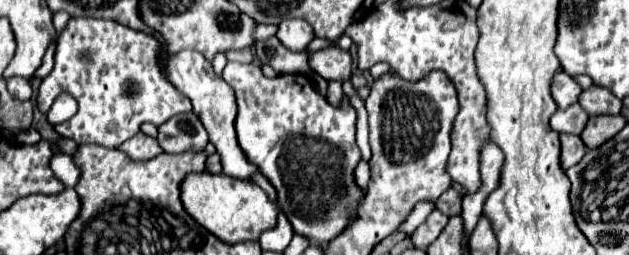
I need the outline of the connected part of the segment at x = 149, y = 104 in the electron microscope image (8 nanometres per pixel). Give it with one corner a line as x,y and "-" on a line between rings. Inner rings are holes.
72,17
66,23
66,27
62,29
62,33
58,35
56,53
54,53
54,69
52,69
52,75
48,75
40,85
38,109
42,113
46,113
60,93
72,91
74,99
78,101
78,111
70,121
56,125
54,131
60,137
74,139
78,145
96,143
96,145
116,149
126,139
124,137
126,125
128,127
132,125
132,135
134,135
140,131
142,123
154,123
158,127
162,123
166,123
170,117
192,109
190,99
184,97
182,93
178,93
176,87
170,87
170,83
166,81
162,67
158,65
158,51
160,51
160,43
142,31
134,31
130,27
124,27
116,21
106,21
106,19
-
80,53
90,53
90,61
82,59

